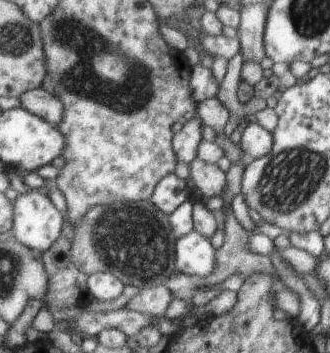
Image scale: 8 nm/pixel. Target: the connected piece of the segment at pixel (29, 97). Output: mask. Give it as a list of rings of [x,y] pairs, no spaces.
[[[41,87],[25,90],[19,96],[19,100],[21,100],[21,108],[25,108],[27,112],[31,112],[55,126],[63,120],[63,102]]]

